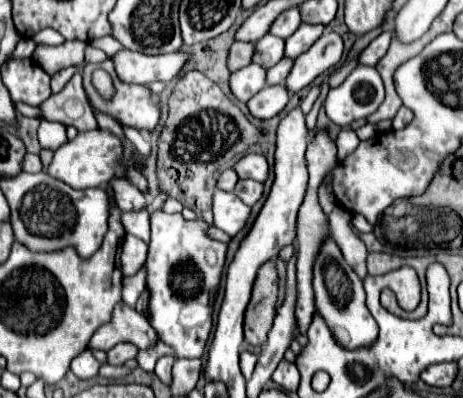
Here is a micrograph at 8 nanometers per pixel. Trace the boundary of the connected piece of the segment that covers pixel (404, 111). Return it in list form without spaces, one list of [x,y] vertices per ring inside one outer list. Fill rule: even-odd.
[[[401,106],[399,108],[399,112],[395,114],[395,118],[393,118],[393,130],[401,130],[401,128],[405,128],[409,122],[413,120],[413,112],[409,110],[409,108],[405,108],[405,106]]]

